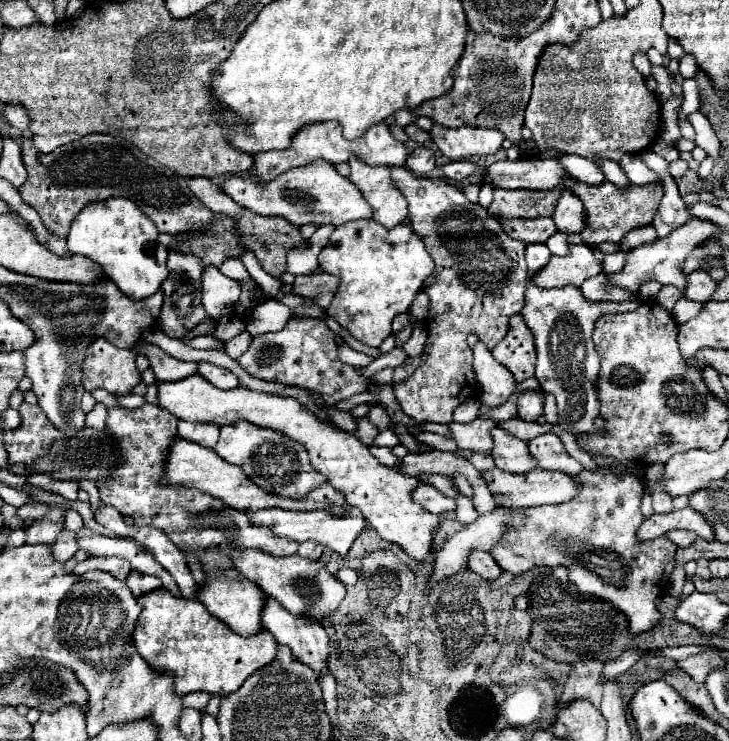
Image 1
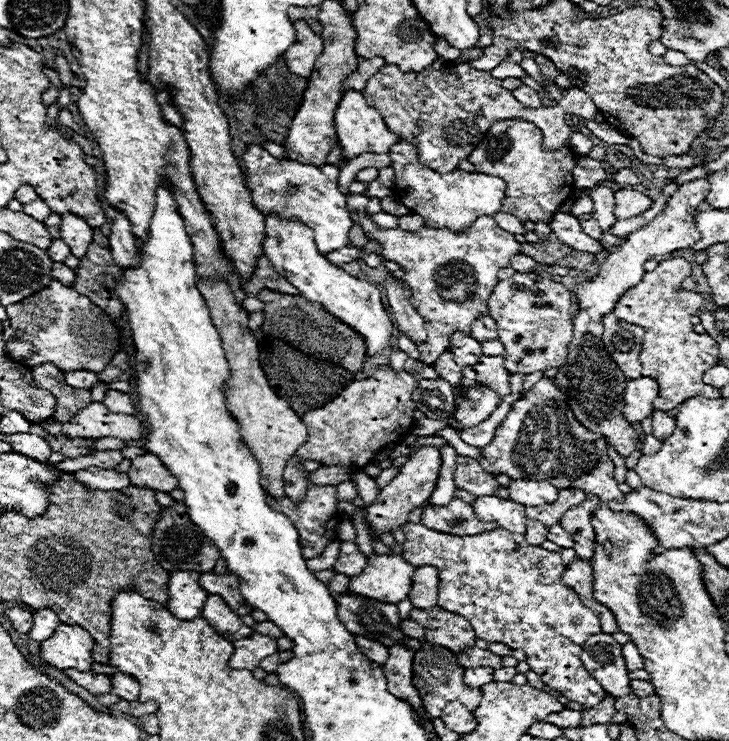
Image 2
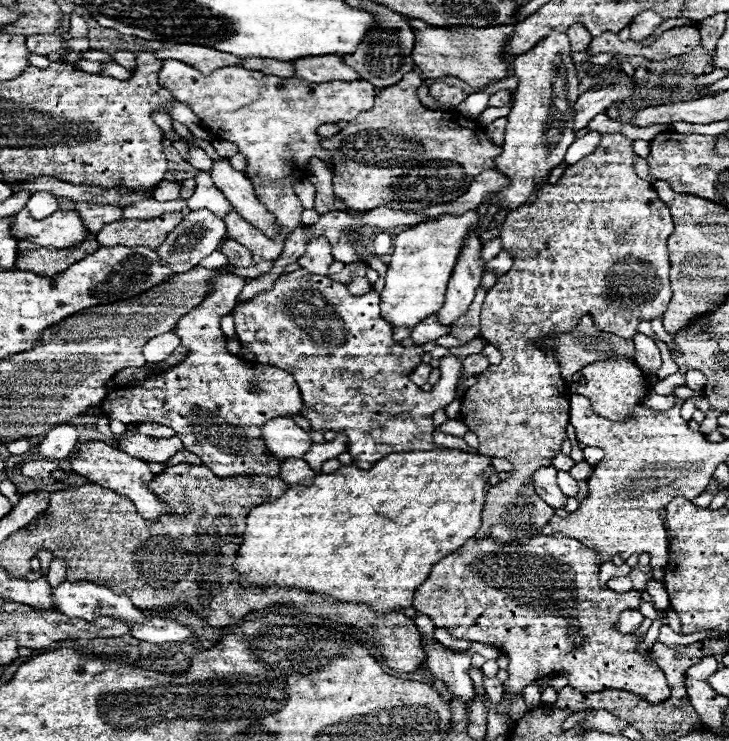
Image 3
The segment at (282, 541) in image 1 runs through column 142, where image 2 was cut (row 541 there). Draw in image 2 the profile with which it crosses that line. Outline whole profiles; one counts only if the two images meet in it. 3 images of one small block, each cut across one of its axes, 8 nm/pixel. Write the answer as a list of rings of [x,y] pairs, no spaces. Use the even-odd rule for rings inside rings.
[[[416,506],[410,512],[408,522],[402,524],[402,532],[406,536],[402,556],[414,566],[434,564],[434,568],[438,568],[438,574],[442,576],[438,606],[444,608],[446,612],[454,612],[468,618],[478,638],[486,642],[502,642],[512,650],[524,650],[526,662],[542,678],[542,682],[552,690],[558,690],[568,700],[578,702],[584,708],[594,708],[596,704],[600,704],[608,694],[588,674],[588,670],[580,660],[588,636],[602,632],[600,620],[598,616],[592,614],[590,608],[586,608],[580,602],[578,594],[572,588],[562,584],[560,578],[566,566],[562,564],[560,554],[544,550],[540,546],[530,546],[524,540],[524,534],[510,534],[502,528],[478,536],[452,536],[452,534],[436,532],[420,524],[422,508],[424,506]]]

